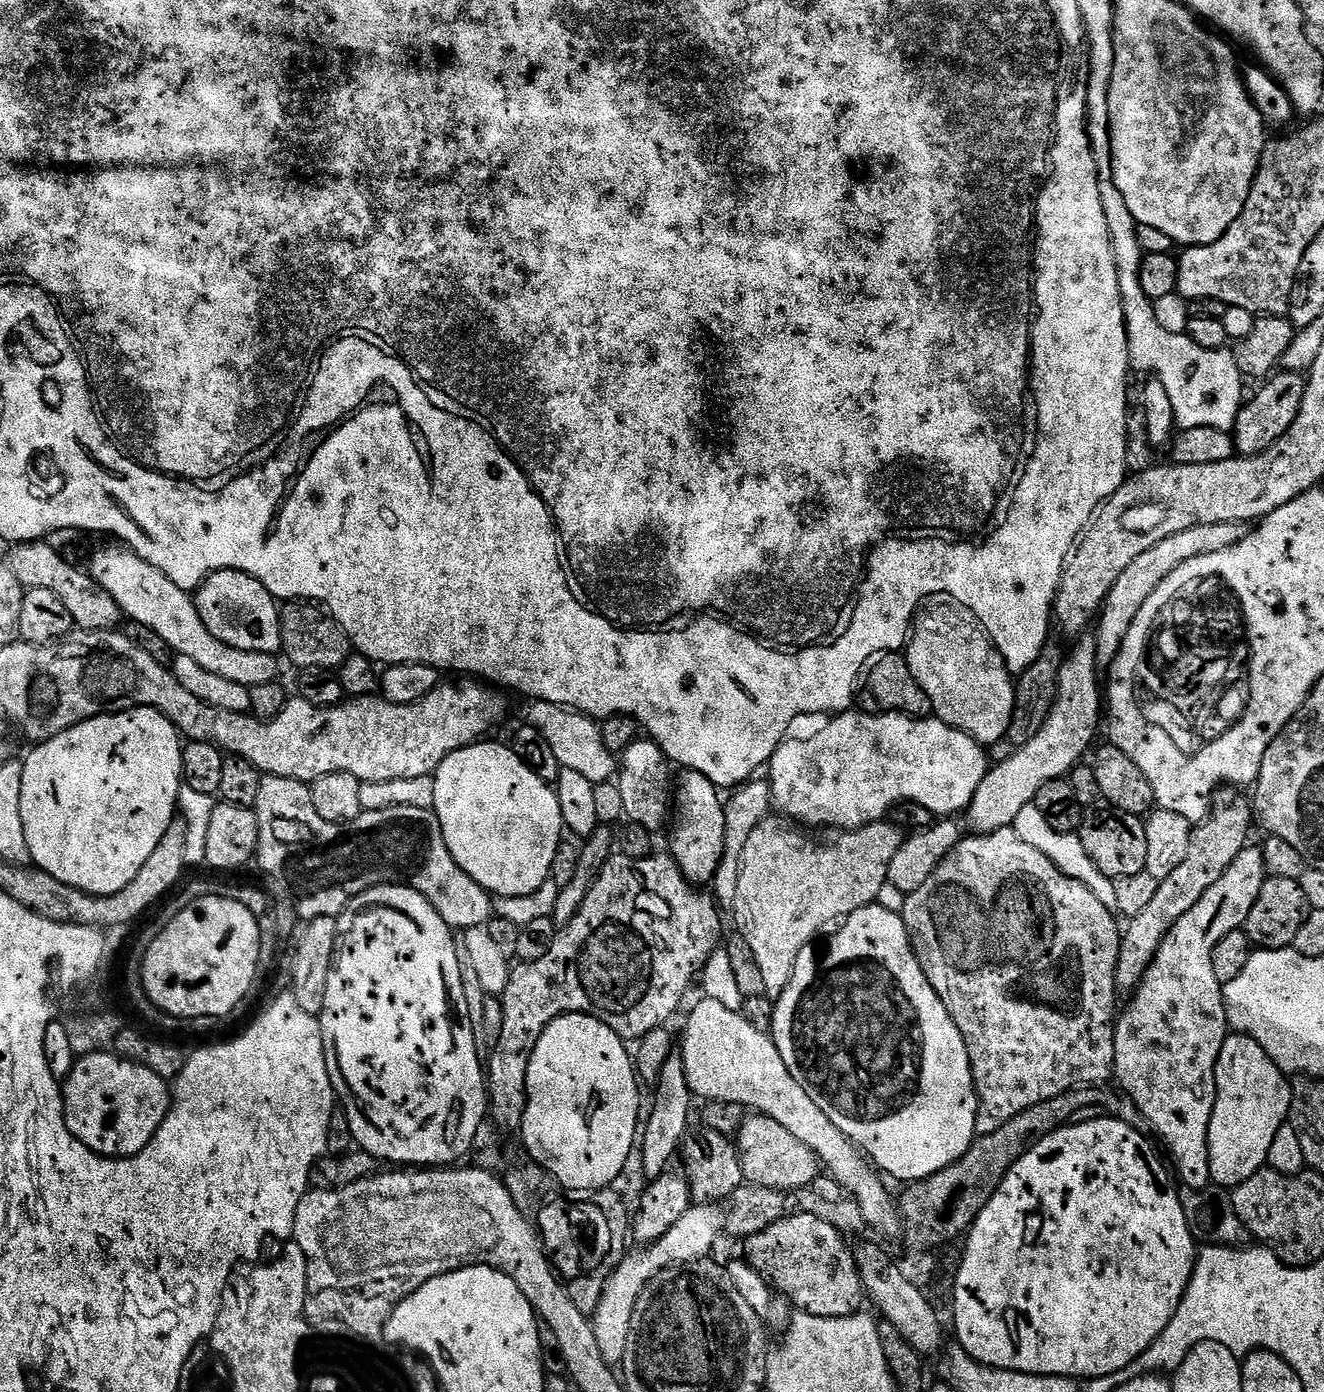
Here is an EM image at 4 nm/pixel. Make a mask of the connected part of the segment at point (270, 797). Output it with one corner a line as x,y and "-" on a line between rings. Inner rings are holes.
265,775
260,781
258,802
256,803
254,811
258,818
258,838
260,839
258,864
260,860
261,870
269,872
272,876
284,876
288,872
288,867
292,867
292,880
278,881
276,884
276,892
282,899
289,900
289,902
292,903
292,908
301,916
301,921
307,922
317,920
318,918
326,918
327,916
339,917
340,913
348,907
348,904
354,897
371,888
377,888
379,884
404,884
406,887
413,888
414,891
420,892
422,898
426,898
430,902
430,906
434,906
434,910
438,910
442,922
446,922
448,927
453,930
479,928
487,925
488,921
494,916
493,897
485,888
478,886
478,882
474,882
474,878
470,878
470,874
466,874
466,870
462,870
462,866
458,866
458,862
454,862
454,858
446,846
446,838
442,838
442,830
440,829
439,822
436,820
435,811
415,809
414,806
398,805
393,808
374,810
373,812
363,811
358,818
354,818
348,824
331,824
330,822
326,822
326,818
322,818
318,814
318,810
314,810
312,789
305,781
270,775

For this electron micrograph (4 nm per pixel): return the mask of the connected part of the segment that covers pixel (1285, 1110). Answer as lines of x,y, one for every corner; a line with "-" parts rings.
1229,1034
1222,1054
1218,1054
1216,1101
1208,1131
1212,1184
1220,1190
1231,1190
1265,1167
1274,1134
1289,1123
1291,1110
1292,1086
1286,1073
1254,1038

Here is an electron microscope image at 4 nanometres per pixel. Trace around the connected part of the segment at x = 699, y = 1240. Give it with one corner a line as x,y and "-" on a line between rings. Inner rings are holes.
719,1203
696,1204
689,1208
662,1238
652,1241
651,1244
641,1247
640,1252
632,1252
612,1273
604,1284
604,1289
598,1292
596,1307
591,1313
590,1319
594,1338
598,1340
598,1350
602,1352
602,1358
606,1363
619,1366
624,1360
624,1355
629,1355
632,1344
632,1315
634,1306
642,1294
642,1290
658,1274
662,1274
668,1268
677,1268
683,1264
693,1264
696,1260
711,1257
712,1247
716,1244
720,1232
726,1228
726,1212

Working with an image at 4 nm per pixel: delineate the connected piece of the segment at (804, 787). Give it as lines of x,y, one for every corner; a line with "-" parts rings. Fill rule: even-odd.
849,710
833,715
829,724
824,724
817,730
813,736
808,736
805,740
785,739
783,744
776,745
771,753
770,759
766,764
766,783
772,789
772,808
775,809
781,817
787,818
797,825
807,826
812,830
822,828
861,828
867,824
874,824
883,821
889,815
889,812
896,805
905,801
910,803
920,803
927,811
933,813
936,818
952,818
957,814
963,813
968,804
974,798
978,786
982,786
982,778
986,778
990,767
990,756
986,751
985,745
979,744
974,737
950,726
946,722
935,718
916,719
902,712
884,712
880,715
872,715
861,710

